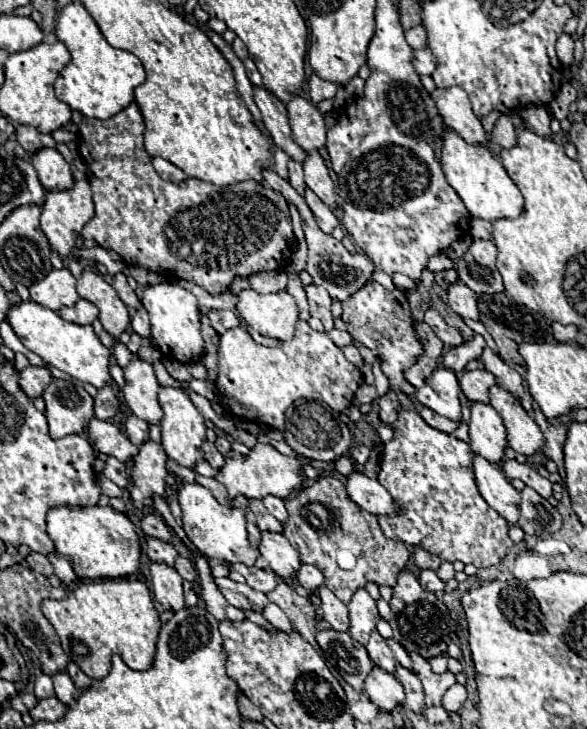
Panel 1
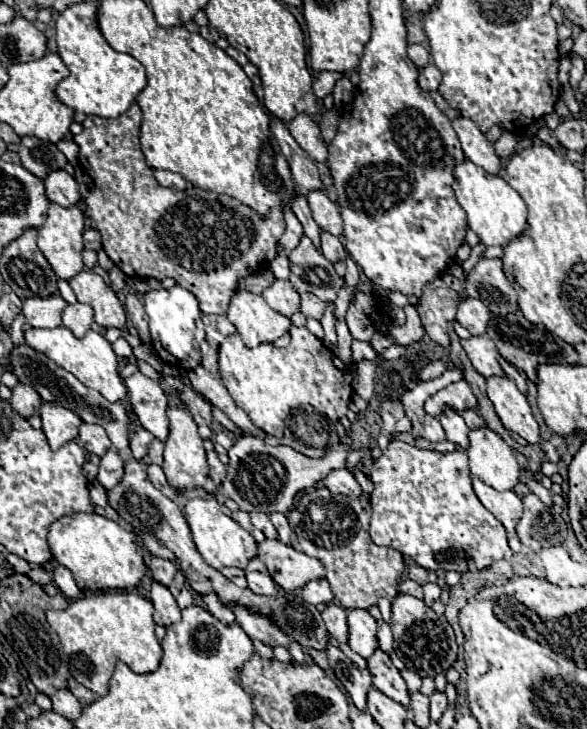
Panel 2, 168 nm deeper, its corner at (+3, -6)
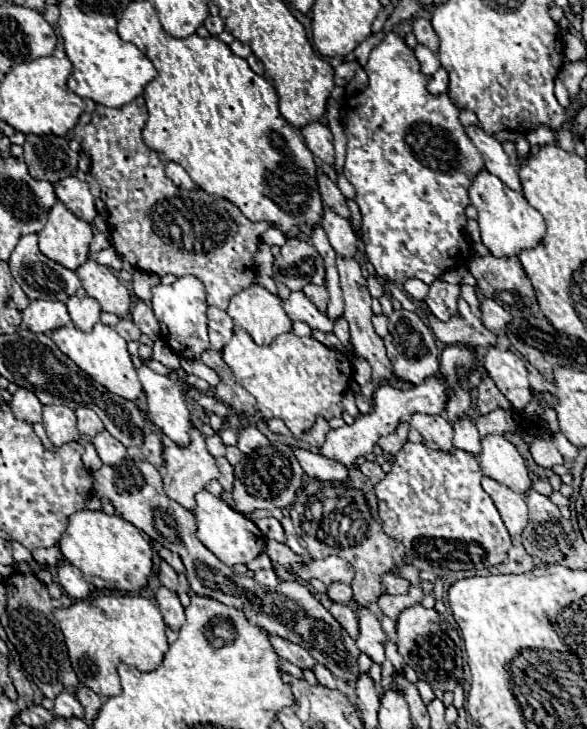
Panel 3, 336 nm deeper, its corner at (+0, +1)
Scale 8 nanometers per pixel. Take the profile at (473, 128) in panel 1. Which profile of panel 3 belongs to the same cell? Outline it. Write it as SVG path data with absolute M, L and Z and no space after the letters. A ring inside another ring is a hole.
M467 126L465 128L467 136L471 138L471 142L477 146L477 150L481 152L483 156L483 162L485 162L485 168L495 174L497 178L501 178L509 188L513 190L521 190L521 184L519 184L519 176L517 176L517 170L511 166L507 154L503 152L503 146L497 138L485 134L479 126Z

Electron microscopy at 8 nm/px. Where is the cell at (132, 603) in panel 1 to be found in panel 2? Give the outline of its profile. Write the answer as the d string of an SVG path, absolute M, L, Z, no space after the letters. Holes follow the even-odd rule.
M98 591L74 599L64 611L46 611L46 619L60 637L64 661L72 677L96 695L106 695L118 661L136 673L152 673L158 669L162 647L154 635L156 623L152 621L152 613L152 603L136 593Z

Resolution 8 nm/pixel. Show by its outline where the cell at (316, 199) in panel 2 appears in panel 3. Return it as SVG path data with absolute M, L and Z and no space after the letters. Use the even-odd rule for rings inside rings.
M325 206L321 226L325 228L329 242L337 254L341 254L345 258L357 254L357 246L355 246L357 238L355 238L355 232L353 232L349 220L345 220L343 216L337 216L337 212L333 212L333 208Z

